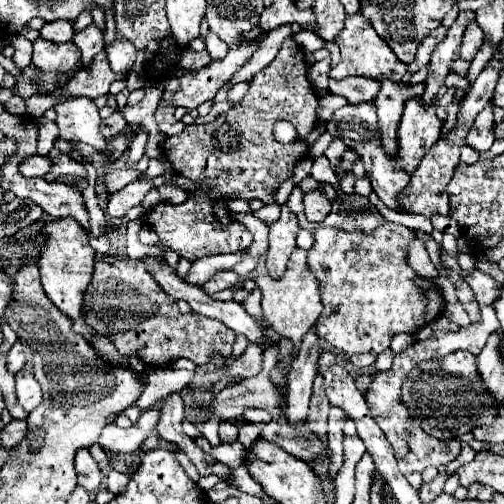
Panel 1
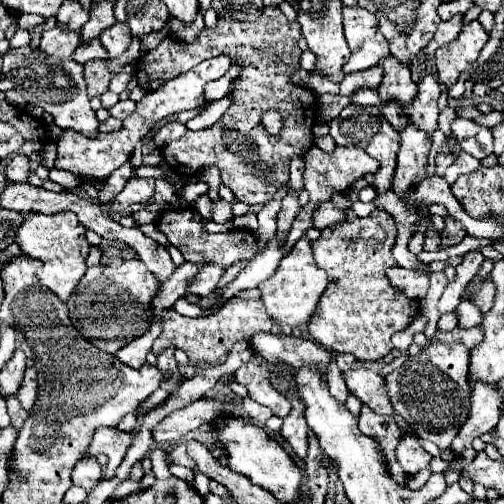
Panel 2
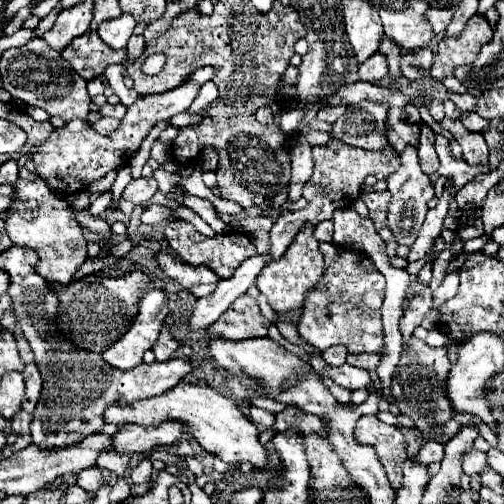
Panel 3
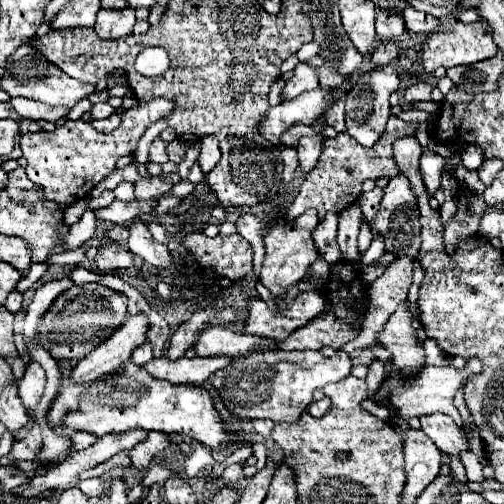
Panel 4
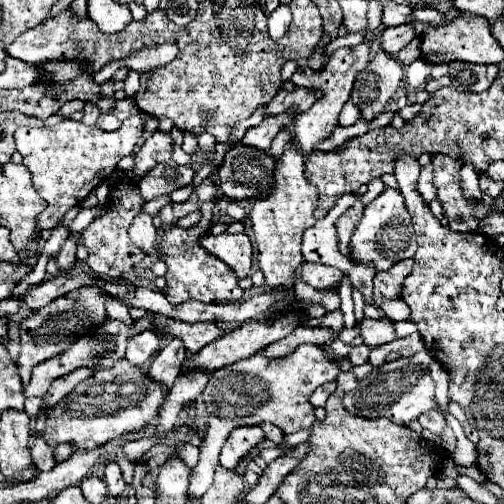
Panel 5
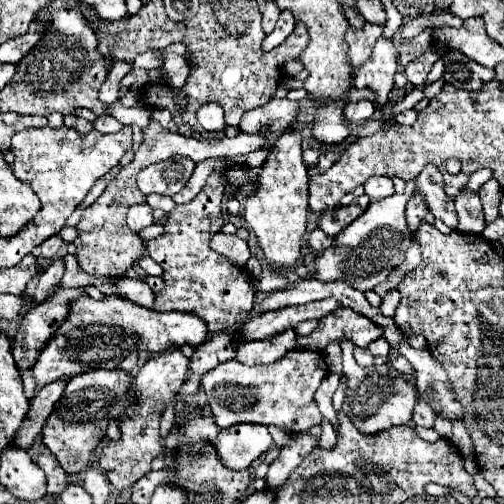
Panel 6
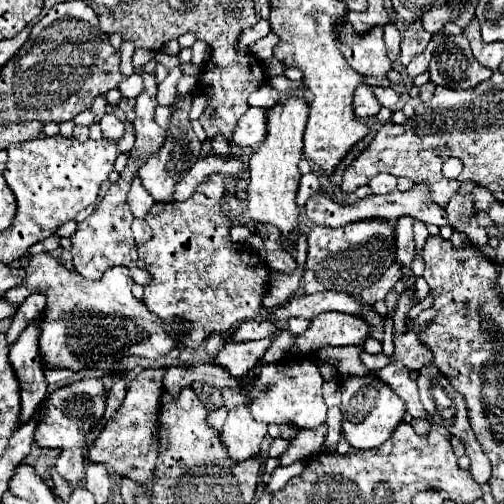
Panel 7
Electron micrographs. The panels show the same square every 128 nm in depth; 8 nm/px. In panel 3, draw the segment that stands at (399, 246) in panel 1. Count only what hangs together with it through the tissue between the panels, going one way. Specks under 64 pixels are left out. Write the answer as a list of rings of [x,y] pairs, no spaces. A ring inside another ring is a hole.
[[[326,242],[320,244],[320,252],[324,256],[324,276],[304,298],[302,316],[296,326],[298,336],[320,352],[328,350],[330,346],[344,344],[352,354],[382,354],[384,332],[380,304],[384,300],[384,276],[376,272],[376,266],[364,252]]]

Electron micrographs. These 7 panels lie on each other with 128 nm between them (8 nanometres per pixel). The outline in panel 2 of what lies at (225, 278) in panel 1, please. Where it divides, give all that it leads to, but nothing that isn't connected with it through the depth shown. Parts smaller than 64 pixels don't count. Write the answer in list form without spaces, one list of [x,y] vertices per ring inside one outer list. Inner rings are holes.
[[[216,264],[202,266],[200,272],[188,284],[186,294],[196,294],[196,296],[210,296],[210,294],[214,294],[216,284],[218,284],[222,274],[224,274],[224,268],[220,268]]]

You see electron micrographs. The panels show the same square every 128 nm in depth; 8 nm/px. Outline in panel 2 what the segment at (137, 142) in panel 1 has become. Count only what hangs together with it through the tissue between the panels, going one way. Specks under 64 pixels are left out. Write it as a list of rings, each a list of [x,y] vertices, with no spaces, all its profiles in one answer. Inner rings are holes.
[[[126,162],[124,166],[120,166],[116,172],[112,172],[112,176],[106,180],[104,188],[98,192],[96,202],[98,204],[108,204],[112,202],[112,198],[126,186],[126,182],[132,178],[132,166],[130,162]]]

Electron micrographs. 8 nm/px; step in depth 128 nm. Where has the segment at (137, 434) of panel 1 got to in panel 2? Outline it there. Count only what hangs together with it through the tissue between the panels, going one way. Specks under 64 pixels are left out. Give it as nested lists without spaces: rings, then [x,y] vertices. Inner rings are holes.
[[[100,428],[94,438],[92,438],[92,444],[86,448],[86,452],[82,454],[82,458],[88,458],[88,456],[94,456],[98,452],[106,454],[110,458],[108,466],[106,466],[106,480],[108,478],[114,478],[116,476],[116,468],[122,464],[124,456],[126,456],[126,450],[132,442],[132,434],[126,434],[126,432],[120,432],[118,428]]]

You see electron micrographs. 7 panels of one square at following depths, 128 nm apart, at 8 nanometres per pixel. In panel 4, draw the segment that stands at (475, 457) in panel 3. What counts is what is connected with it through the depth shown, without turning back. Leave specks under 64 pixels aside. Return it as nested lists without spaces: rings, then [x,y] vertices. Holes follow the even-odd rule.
[[[430,414],[422,416],[422,430],[432,438],[432,442],[446,454],[458,456],[460,450],[468,448],[468,440],[462,428],[456,428],[454,420],[444,414]]]

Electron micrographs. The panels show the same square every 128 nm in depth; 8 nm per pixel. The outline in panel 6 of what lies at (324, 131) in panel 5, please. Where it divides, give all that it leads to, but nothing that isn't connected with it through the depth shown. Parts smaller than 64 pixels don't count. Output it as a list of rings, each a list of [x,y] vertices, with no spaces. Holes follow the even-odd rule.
[[[366,22],[360,30],[349,28],[346,33],[346,42],[350,46],[350,62],[354,70],[360,68],[360,64],[364,64],[364,60],[370,56],[372,46],[382,36],[382,30],[384,26],[370,24],[370,22]]]

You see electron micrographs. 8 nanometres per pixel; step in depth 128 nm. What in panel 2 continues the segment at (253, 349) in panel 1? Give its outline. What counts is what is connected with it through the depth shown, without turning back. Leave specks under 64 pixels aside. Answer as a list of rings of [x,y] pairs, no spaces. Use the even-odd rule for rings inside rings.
[[[255,353],[248,364],[244,364],[240,370],[236,370],[234,380],[248,388],[248,394],[252,400],[268,406],[274,416],[286,418],[290,414],[292,406],[290,406],[288,398],[278,396],[278,392],[270,384],[269,376],[267,362]]]

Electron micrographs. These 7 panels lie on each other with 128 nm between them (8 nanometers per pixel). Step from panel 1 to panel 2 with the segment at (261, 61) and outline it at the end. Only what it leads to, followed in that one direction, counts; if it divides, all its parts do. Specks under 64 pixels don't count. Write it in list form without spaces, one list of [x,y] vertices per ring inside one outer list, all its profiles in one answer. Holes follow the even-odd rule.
[[[232,64],[232,68],[228,70],[226,76],[222,76],[220,80],[216,82],[210,82],[206,88],[204,88],[204,94],[206,94],[206,102],[216,102],[220,98],[224,98],[228,92],[230,92],[230,86],[232,82],[238,78],[240,74],[240,68],[236,64]]]

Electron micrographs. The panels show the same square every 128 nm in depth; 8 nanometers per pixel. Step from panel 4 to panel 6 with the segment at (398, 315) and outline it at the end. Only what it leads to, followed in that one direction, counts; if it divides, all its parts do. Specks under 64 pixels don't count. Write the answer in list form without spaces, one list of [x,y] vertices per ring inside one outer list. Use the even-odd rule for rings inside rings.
[[[338,308],[338,312],[324,316],[324,320],[318,322],[318,328],[312,334],[298,336],[294,350],[322,352],[330,342],[342,342],[344,338],[354,346],[366,348],[380,336],[382,330],[366,316],[360,316],[350,308]]]

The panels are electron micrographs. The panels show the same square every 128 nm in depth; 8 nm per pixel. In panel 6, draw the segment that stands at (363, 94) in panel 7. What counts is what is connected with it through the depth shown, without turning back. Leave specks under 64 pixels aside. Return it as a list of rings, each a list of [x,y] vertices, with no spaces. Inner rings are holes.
[[[360,100],[360,102],[350,102],[344,110],[344,116],[348,122],[364,122],[374,114],[374,104],[370,100]]]

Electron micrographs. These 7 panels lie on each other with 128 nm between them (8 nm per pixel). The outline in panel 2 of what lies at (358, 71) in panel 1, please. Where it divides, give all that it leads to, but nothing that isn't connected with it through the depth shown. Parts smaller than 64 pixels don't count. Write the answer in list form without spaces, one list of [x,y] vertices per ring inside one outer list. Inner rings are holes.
[[[344,6],[344,34],[352,56],[344,66],[344,72],[356,72],[378,64],[384,56],[390,56],[388,40],[378,28],[378,20],[372,12],[360,6]]]

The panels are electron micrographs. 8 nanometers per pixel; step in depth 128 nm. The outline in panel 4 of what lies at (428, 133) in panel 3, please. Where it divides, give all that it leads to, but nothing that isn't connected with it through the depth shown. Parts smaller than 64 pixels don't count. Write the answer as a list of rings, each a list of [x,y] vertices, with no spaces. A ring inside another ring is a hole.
[[[424,154],[420,160],[420,170],[422,170],[422,178],[424,178],[424,186],[426,186],[428,194],[434,196],[434,192],[440,188],[444,158],[436,156],[436,154]]]

